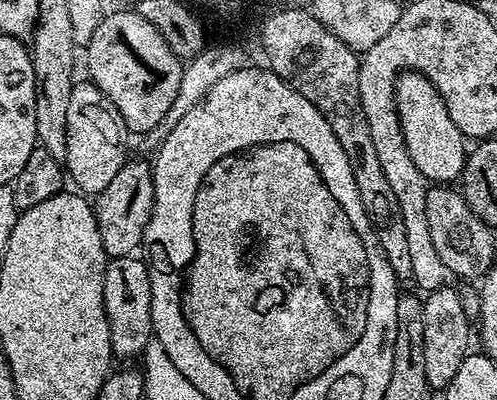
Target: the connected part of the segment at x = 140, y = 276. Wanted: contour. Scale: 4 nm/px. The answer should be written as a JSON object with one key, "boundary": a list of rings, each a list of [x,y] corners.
{"boundary":[[[127,254],[107,259],[104,268],[104,307],[113,355],[117,359],[139,359],[146,344],[154,338],[150,320],[150,272],[143,257]]]}

